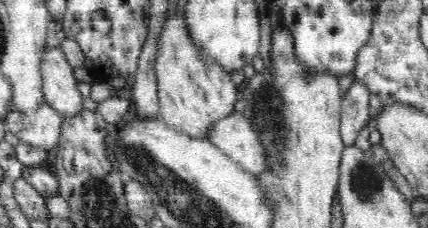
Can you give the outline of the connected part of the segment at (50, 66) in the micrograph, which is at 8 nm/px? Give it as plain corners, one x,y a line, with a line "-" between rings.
46,47
40,62
45,101
65,117
78,114
83,109
84,98
78,91
73,69
64,52
60,47

